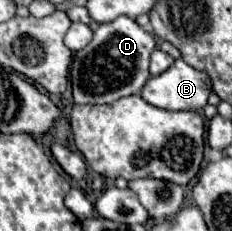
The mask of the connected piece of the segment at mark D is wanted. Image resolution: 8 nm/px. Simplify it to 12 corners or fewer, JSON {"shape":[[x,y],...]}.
{"shape":[[102,23],[74,55],[74,103],[112,103],[150,79],[154,37]]}

